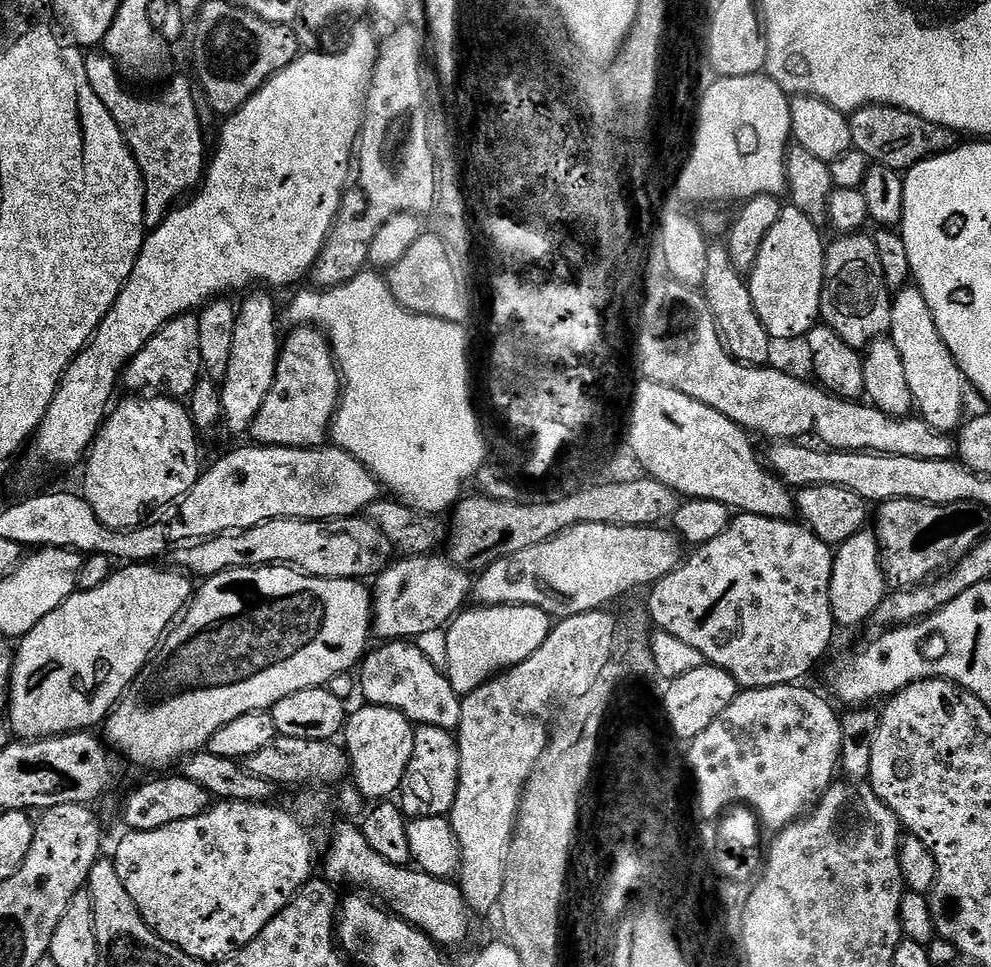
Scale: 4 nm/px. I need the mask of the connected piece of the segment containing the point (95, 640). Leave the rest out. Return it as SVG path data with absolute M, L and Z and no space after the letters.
M149 562L117 567L105 584L94 590L73 592L68 601L62 606L58 606L58 610L50 610L50 614L46 614L46 618L42 618L42 622L38 622L38 626L34 626L34 630L19 637L12 662L12 683L8 694L8 718L13 737L19 738L21 741L45 740L51 736L65 736L67 732L92 730L95 729L95 724L96 727L103 725L113 708L123 700L124 693L128 691L128 685L132 684L139 672L148 665L148 661L152 659L156 649L160 647L164 637L168 635L172 625L188 607L188 601L194 595L194 584L191 584L193 581L183 571L171 572L168 568L155 568L156 566L155 563Z

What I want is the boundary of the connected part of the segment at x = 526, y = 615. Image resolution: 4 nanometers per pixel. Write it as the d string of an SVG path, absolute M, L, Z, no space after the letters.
M521 604L472 606L461 611L446 629L446 675L450 686L454 686L457 696L463 698L492 677L507 672L515 664L526 662L526 658L546 642L553 623L553 617L542 610Z

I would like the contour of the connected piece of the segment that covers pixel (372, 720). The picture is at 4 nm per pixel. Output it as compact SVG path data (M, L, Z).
M365 703L356 713L347 717L342 733L342 744L350 761L350 776L356 788L368 802L384 802L395 797L400 790L400 783L406 774L406 766L410 766L410 754L414 754L414 734L416 728L411 720L407 720L398 710Z

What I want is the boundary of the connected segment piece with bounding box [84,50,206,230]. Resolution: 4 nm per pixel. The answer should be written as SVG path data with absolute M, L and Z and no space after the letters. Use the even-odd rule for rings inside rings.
M89 51L84 65L90 87L94 94L98 94L102 106L110 110L110 118L118 122L118 130L122 130L138 162L138 170L144 179L145 229L157 228L178 202L183 201L203 181L206 171L204 128L200 125L200 108L196 105L197 93L193 81L187 75L173 75L157 96L135 96L128 92L129 85L116 63L103 51Z

